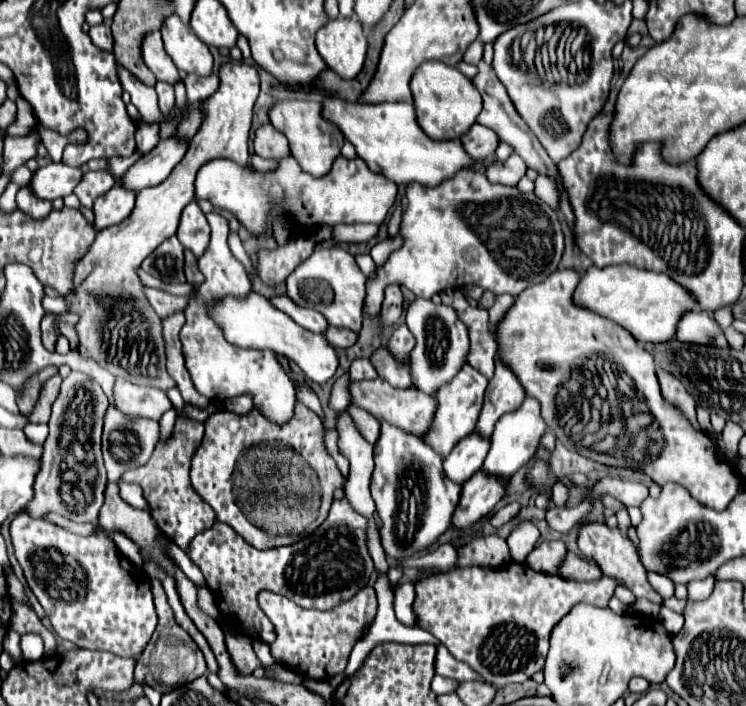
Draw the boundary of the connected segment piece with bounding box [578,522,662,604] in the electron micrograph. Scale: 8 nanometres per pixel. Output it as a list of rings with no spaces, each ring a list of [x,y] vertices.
[[[588,522],[588,524],[584,524],[584,526],[580,528],[578,548],[580,548],[580,552],[582,552],[588,560],[592,560],[592,562],[596,562],[596,564],[600,566],[600,570],[602,570],[604,576],[610,576],[610,578],[618,580],[620,586],[628,588],[628,590],[634,592],[634,596],[638,596],[638,598],[646,598],[646,600],[650,600],[650,602],[662,604],[662,598],[652,590],[652,586],[650,586],[648,580],[646,580],[646,570],[644,570],[644,566],[642,566],[638,554],[636,554],[636,550],[634,550],[632,542],[626,540],[626,538],[620,534],[618,528],[612,530],[612,528],[608,528],[604,522],[602,522],[602,524],[600,524],[600,522]]]

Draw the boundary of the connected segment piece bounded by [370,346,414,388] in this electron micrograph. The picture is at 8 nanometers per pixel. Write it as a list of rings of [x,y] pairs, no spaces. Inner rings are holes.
[[[380,346],[372,352],[370,356],[372,366],[376,368],[378,376],[388,380],[394,388],[410,388],[414,386],[410,380],[410,362],[400,364],[398,360],[394,360],[394,356],[390,356],[390,350]]]

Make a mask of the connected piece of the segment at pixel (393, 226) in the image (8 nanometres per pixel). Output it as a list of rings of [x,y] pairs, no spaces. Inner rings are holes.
[[[400,203],[394,207],[391,218],[388,224],[388,233],[390,238],[394,238],[398,235],[399,225],[401,222],[402,206]]]

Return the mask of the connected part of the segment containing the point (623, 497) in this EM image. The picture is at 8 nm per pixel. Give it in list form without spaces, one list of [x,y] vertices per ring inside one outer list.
[[[604,476],[590,488],[590,492],[584,498],[600,500],[604,494],[614,496],[626,508],[630,508],[630,506],[640,506],[640,502],[648,496],[648,490],[646,490],[646,486],[642,482],[622,480],[622,478],[614,478],[614,476]]]

